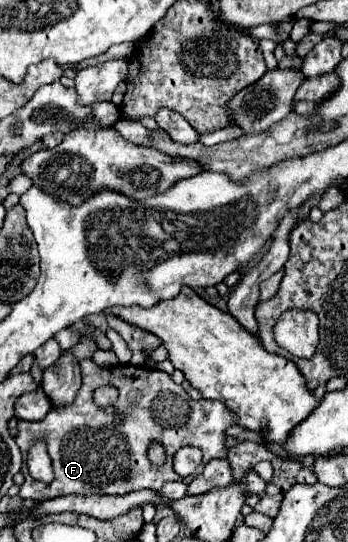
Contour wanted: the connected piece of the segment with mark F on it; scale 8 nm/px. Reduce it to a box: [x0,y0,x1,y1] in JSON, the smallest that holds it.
[17,359,235,501]

